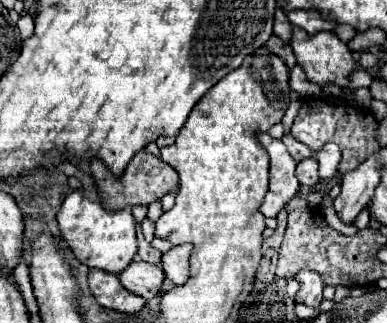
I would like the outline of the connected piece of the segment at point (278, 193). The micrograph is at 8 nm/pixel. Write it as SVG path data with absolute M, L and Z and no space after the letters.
M258 133L258 141L270 155L270 189L266 193L264 203L260 205L260 213L264 213L266 217L276 217L280 209L300 189L300 183L294 175L296 161L292 159L292 155L280 139L270 137L268 133Z

